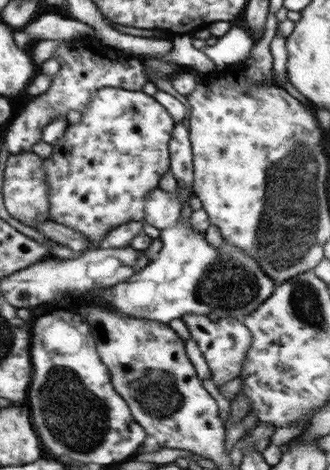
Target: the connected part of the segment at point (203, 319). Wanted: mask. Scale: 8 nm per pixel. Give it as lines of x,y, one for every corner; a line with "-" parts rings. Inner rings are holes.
186,314
186,316
182,316
182,321
186,324
192,339
198,343
198,347
210,368
211,377
216,387
240,377
242,364
245,363
246,359
246,352
249,351
250,344
253,343
253,334
250,333
249,327
245,325
243,320
238,321
233,317
223,317
218,318
217,321
212,321
208,316

